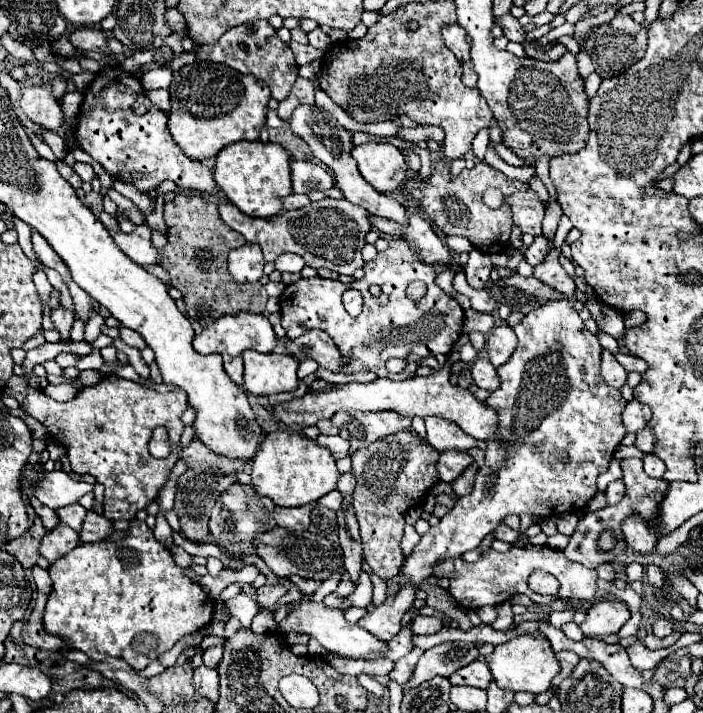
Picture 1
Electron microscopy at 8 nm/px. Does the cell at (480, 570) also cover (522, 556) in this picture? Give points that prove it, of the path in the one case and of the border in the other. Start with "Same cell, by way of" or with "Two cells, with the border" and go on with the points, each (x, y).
Same cell, by way of (515, 576)

